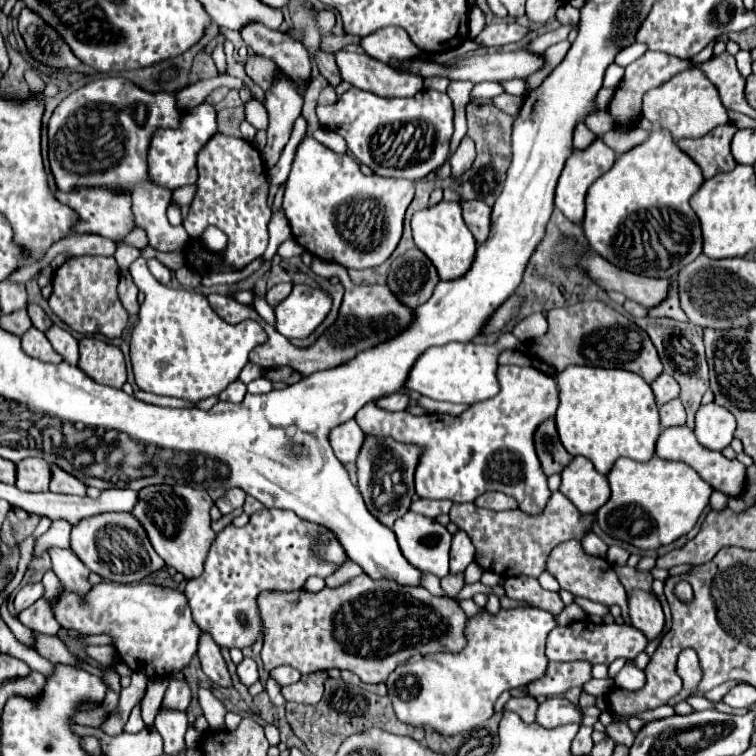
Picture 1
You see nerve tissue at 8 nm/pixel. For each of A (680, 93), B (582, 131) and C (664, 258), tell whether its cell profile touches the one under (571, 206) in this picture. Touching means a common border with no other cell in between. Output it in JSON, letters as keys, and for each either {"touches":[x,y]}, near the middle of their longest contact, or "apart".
{"A":"apart","B":{"touches":[585,147]},"C":{"touches":[592,183]}}

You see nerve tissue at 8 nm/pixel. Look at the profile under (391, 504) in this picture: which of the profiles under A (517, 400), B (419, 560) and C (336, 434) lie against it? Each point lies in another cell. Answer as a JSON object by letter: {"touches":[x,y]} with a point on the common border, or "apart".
{"A":{"touches":[406,444]},"B":{"touches":[399,517]},"C":{"touches":[361,447]}}

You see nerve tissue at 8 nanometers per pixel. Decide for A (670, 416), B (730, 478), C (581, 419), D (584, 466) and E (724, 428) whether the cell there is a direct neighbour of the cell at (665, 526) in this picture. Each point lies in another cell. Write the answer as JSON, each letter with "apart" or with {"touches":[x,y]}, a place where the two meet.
{"A":"apart","B":{"touches":[687,465]},"C":{"touches":[631,459]},"D":{"touches":[609,496]},"E":"apart"}

